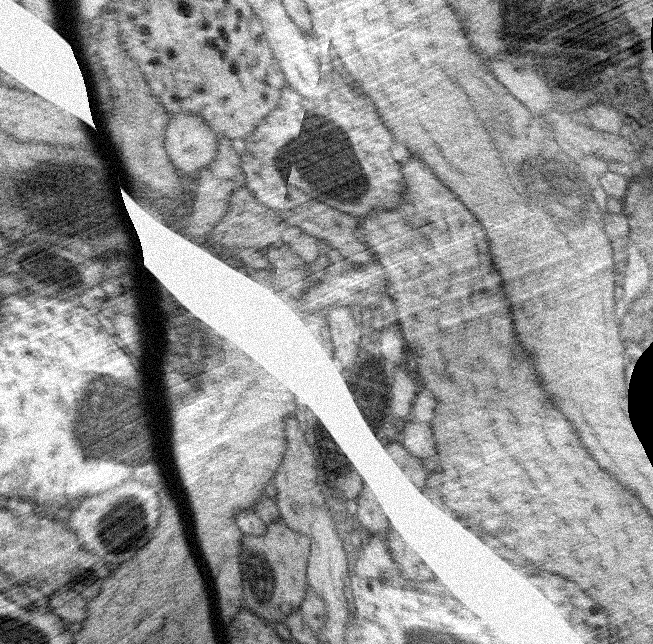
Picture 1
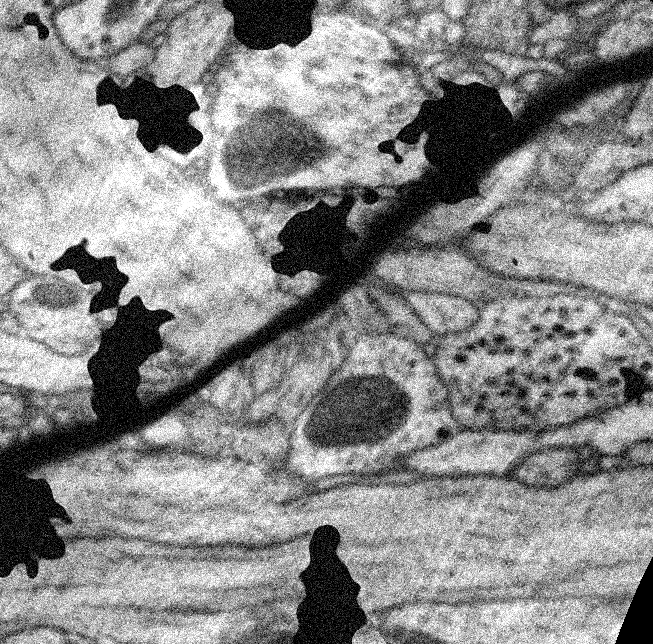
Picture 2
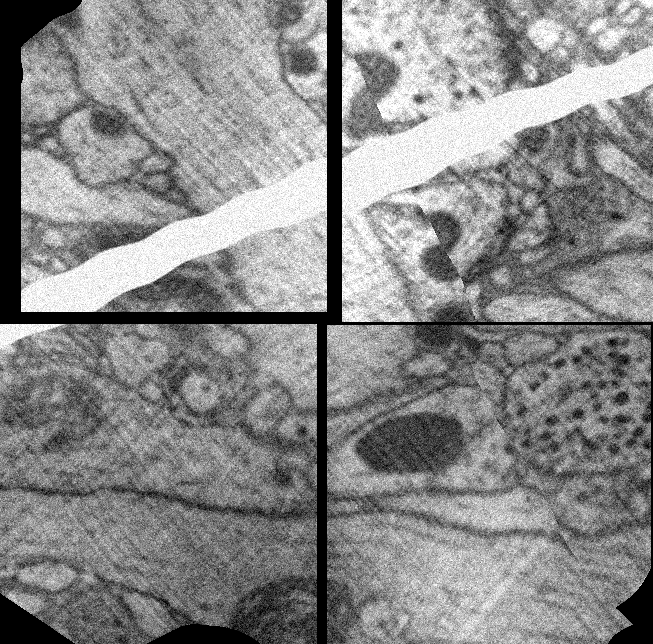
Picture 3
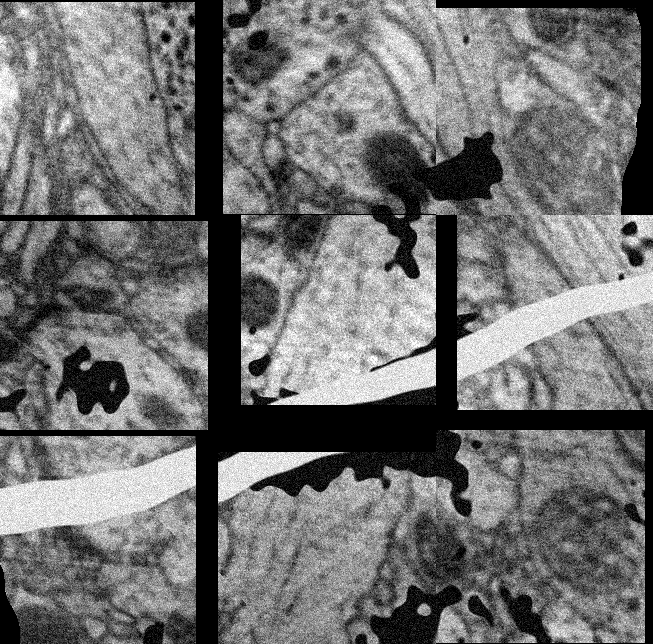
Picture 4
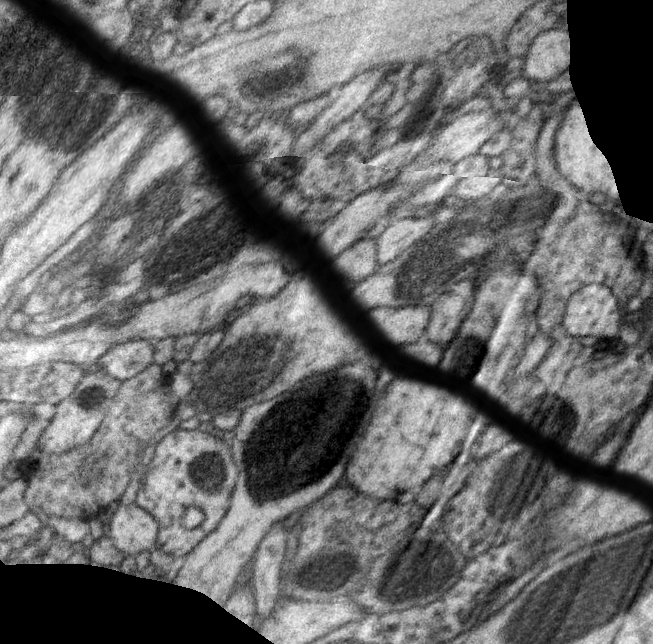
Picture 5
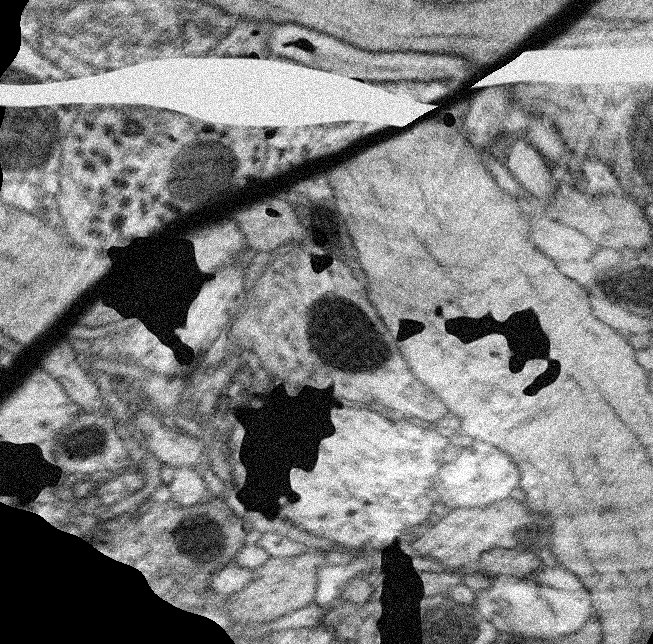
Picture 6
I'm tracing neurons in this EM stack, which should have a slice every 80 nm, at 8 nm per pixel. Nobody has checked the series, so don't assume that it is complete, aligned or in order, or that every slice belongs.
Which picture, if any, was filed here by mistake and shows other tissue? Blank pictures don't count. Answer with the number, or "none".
5

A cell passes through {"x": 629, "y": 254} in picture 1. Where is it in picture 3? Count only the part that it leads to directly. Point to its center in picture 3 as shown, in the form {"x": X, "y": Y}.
{"x": 151, "y": 615}

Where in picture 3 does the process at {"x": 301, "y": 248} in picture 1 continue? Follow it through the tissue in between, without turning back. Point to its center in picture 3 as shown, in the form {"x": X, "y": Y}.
{"x": 425, "y": 364}

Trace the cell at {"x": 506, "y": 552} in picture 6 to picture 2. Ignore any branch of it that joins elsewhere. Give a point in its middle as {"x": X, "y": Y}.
{"x": 122, "y": 64}

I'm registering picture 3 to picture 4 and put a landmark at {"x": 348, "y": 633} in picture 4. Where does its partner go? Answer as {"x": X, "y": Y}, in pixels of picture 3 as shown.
{"x": 145, "y": 136}

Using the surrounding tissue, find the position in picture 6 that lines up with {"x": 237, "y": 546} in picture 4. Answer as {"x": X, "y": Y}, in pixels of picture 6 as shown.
{"x": 511, "y": 447}

